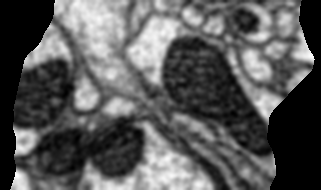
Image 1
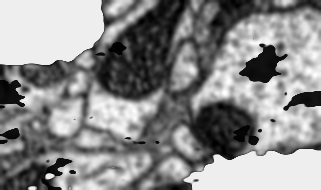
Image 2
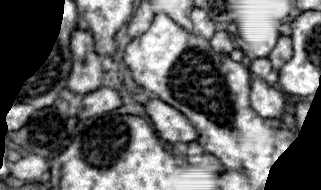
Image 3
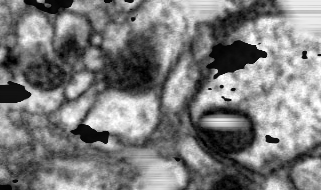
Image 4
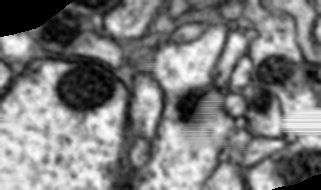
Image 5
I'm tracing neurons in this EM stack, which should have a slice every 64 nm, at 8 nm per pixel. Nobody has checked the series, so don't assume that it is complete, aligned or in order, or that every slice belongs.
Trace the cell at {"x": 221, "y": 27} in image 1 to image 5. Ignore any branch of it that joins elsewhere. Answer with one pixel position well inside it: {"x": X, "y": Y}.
{"x": 232, "y": 104}

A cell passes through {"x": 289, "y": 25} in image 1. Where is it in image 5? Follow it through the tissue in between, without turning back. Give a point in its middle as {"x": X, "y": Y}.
{"x": 259, "y": 147}

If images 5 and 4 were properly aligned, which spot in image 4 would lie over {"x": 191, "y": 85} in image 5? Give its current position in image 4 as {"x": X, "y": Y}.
{"x": 129, "y": 93}

